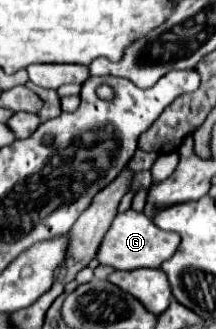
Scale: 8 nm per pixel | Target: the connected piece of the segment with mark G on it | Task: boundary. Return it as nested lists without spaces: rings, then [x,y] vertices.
[[[127,209],[125,213],[119,213],[115,221],[111,223],[109,231],[105,233],[101,247],[97,251],[97,261],[101,265],[109,265],[119,271],[131,271],[141,267],[161,267],[163,261],[169,259],[179,247],[179,235],[161,231],[157,225],[151,223],[151,219],[145,213],[137,213],[133,209]]]

